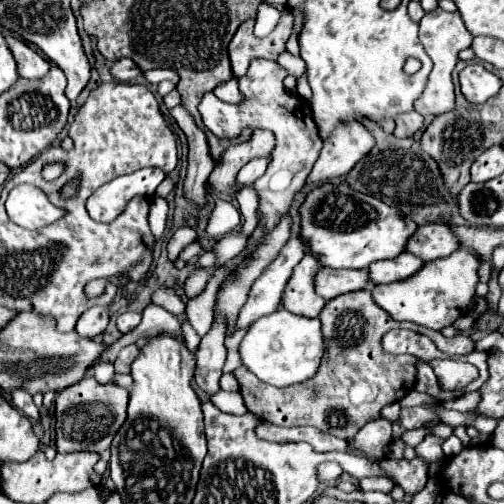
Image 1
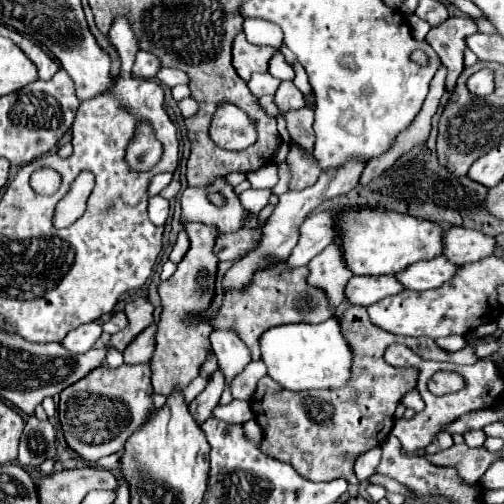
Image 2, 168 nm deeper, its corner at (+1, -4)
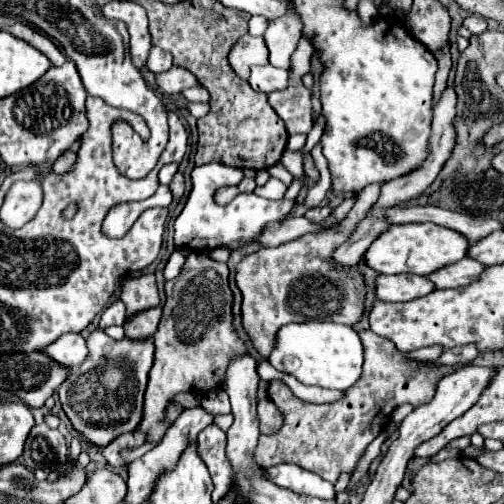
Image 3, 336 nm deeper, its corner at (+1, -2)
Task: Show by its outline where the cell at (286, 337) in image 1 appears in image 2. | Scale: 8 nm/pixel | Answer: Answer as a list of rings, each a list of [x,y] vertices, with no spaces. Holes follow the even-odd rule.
[[[327,319],[319,325],[293,323],[279,325],[261,335],[261,353],[269,369],[269,375],[285,389],[309,391],[309,389],[337,389],[345,387],[351,377],[353,351],[341,335],[339,321]]]

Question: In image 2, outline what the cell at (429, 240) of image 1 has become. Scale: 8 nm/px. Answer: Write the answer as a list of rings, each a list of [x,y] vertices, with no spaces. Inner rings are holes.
[[[453,227],[445,233],[445,257],[455,265],[467,265],[491,257],[497,249],[497,241],[491,235],[485,235],[475,229]]]

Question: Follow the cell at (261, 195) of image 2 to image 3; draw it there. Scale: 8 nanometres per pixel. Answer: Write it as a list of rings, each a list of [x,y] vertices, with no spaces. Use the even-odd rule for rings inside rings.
[[[270,177],[269,181],[263,185],[263,187],[257,187],[255,193],[259,197],[265,197],[265,199],[281,199],[283,193],[285,193],[285,185],[275,177]]]

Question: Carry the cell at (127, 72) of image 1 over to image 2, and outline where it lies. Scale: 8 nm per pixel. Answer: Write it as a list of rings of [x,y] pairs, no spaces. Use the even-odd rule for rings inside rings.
[[[139,51],[137,53],[133,75],[143,77],[143,79],[151,79],[151,77],[155,77],[155,73],[159,69],[161,69],[161,61],[157,61],[157,57],[153,57],[153,53],[149,53],[149,51]]]

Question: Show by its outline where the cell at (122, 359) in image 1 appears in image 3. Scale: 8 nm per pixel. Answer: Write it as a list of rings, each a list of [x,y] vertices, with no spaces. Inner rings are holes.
[[[155,307],[153,311],[141,311],[141,315],[135,315],[133,319],[129,319],[129,323],[123,325],[125,337],[135,341],[149,339],[155,335],[159,321],[161,321],[161,307]]]

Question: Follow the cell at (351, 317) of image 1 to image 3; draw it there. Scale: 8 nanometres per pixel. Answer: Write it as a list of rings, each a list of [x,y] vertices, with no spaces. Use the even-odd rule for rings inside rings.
[[[371,329],[359,331],[365,363],[361,379],[345,391],[339,401],[333,403],[307,403],[293,395],[293,391],[279,379],[269,381],[267,395],[283,413],[283,425],[273,435],[261,435],[255,447],[255,461],[265,469],[277,463],[295,463],[311,473],[321,475],[327,481],[337,481],[343,471],[353,471],[361,459],[365,447],[383,431],[387,417],[401,403],[423,405],[435,395],[435,387],[441,377],[451,375],[457,365],[433,365],[409,361],[405,353],[397,351],[395,343],[387,337],[375,335]]]

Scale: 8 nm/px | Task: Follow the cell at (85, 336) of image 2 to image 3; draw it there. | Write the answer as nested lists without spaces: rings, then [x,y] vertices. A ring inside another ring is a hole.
[[[65,333],[61,339],[53,341],[45,353],[65,367],[79,367],[89,351],[81,333]]]

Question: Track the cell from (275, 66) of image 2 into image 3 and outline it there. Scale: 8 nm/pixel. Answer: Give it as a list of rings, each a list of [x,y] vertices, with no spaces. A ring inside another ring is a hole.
[[[275,19],[269,23],[263,39],[269,49],[269,63],[281,69],[291,69],[291,55],[299,43],[299,23],[297,19]]]

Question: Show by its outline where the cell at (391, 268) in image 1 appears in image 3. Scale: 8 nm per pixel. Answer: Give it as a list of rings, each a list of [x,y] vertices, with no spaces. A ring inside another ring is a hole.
[[[461,259],[449,267],[441,267],[433,273],[429,273],[429,281],[437,287],[437,289],[447,289],[447,287],[463,287],[471,281],[475,281],[481,271],[485,269],[485,265],[477,263],[475,259]]]

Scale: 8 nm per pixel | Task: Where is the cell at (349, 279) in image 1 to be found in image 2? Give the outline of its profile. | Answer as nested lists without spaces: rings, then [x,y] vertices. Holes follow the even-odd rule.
[[[395,275],[381,277],[351,277],[345,295],[355,305],[373,305],[385,297],[401,293],[405,287],[395,279]]]

